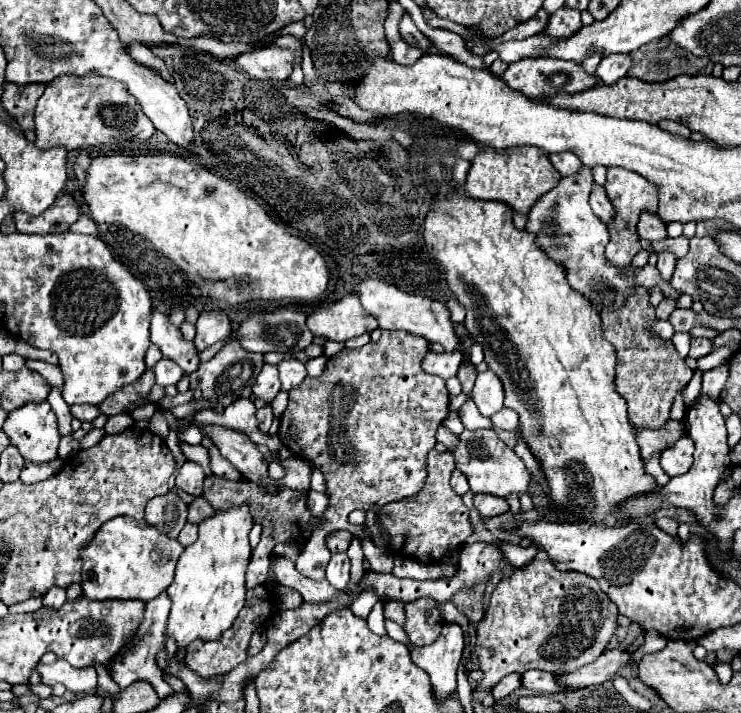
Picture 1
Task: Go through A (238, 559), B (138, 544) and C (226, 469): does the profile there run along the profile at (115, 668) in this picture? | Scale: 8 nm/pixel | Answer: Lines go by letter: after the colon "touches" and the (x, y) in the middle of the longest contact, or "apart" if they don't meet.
A: touches (168, 613)
B: touches (155, 597)
C: apart

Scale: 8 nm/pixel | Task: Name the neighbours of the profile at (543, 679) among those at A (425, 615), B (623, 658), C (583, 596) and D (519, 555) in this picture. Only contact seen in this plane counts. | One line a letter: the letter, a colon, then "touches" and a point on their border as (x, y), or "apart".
A: apart
B: touches (558, 683)
C: touches (539, 670)
D: apart

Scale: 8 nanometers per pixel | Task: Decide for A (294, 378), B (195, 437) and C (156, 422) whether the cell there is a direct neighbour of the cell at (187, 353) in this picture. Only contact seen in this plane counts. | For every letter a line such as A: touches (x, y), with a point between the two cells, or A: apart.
A: apart
B: apart
C: apart

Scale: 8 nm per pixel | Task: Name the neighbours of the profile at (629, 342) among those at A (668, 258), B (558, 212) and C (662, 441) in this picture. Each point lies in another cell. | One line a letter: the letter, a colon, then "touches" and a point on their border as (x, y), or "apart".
A: apart
B: touches (627, 299)
C: touches (655, 429)

